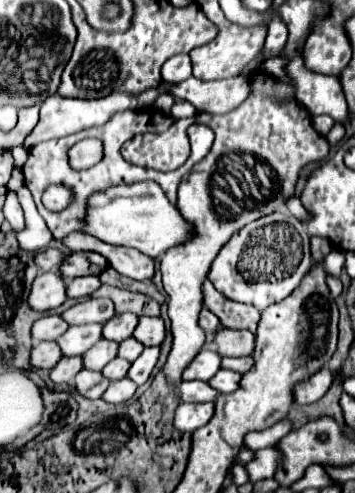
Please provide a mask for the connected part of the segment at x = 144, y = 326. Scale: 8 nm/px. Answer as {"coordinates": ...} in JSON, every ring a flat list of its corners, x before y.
{"coordinates":[[142,316,132,332,132,336,142,346,160,346,164,340,164,322,162,318,146,318]]}

